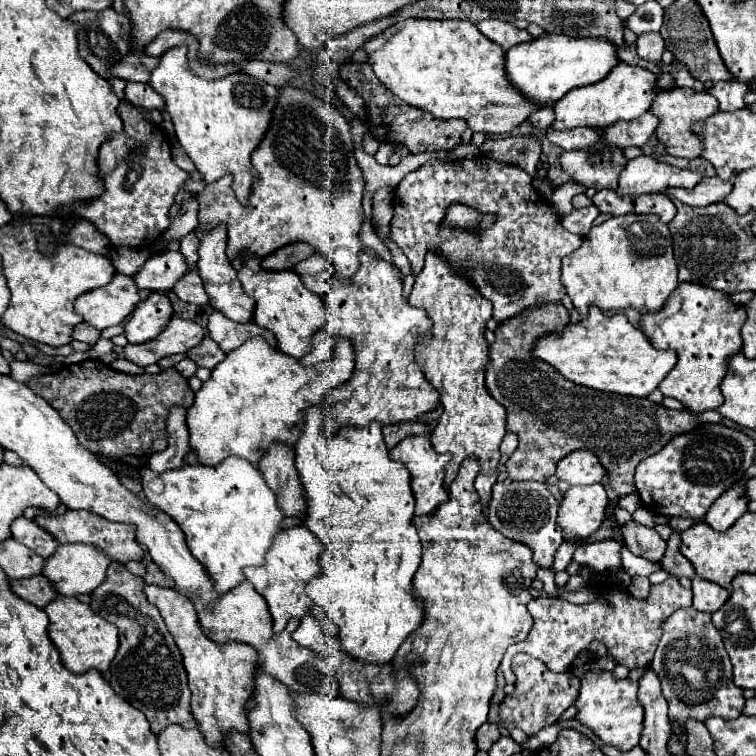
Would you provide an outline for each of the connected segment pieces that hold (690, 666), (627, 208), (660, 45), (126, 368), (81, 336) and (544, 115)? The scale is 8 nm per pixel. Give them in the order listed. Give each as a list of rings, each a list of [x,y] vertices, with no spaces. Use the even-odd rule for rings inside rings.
[[[694,607],[674,611],[662,623],[662,639],[650,669],[662,681],[662,695],[668,701],[670,717],[678,719],[682,725],[688,717],[704,721],[712,715],[724,719],[742,715],[742,689],[732,681],[732,663],[724,649],[722,637],[710,619],[710,613],[696,611]]]
[[[602,189],[598,191],[594,197],[592,197],[592,203],[598,205],[600,213],[608,213],[608,215],[626,215],[634,209],[634,203],[632,203],[632,197],[618,197],[616,191],[610,191],[610,189]]]
[[[642,33],[642,35],[638,35],[636,47],[638,47],[638,55],[642,59],[652,61],[652,63],[660,63],[660,57],[664,53],[664,41],[662,41],[660,33]]]
[[[119,358],[112,362],[111,367],[113,369],[116,369],[120,372],[130,374],[130,375],[137,375],[137,374],[143,374],[144,370],[142,367],[138,367],[137,365],[134,365],[130,361]]]
[[[80,323],[80,325],[74,329],[74,335],[72,335],[72,337],[78,339],[78,341],[84,341],[84,343],[94,345],[94,343],[100,339],[100,331],[94,329],[94,327],[88,325],[88,323]]]
[[[552,107],[538,109],[538,111],[534,111],[534,113],[530,115],[530,119],[528,119],[528,121],[530,121],[530,125],[532,125],[532,127],[546,131],[546,129],[552,125],[552,121],[554,121],[554,111],[552,111]]]

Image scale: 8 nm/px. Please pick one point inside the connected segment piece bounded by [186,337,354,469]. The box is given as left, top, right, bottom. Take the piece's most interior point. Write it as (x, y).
(257, 395)

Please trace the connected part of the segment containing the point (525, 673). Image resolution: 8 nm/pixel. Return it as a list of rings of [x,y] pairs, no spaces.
[[[526,653],[514,655],[512,671],[516,675],[514,693],[506,695],[502,705],[500,705],[500,719],[502,719],[500,725],[506,727],[508,731],[518,727],[526,735],[536,735],[542,727],[558,721],[560,715],[576,701],[576,697],[580,693],[578,675],[574,675],[574,673],[572,675],[570,673],[554,673],[554,671],[546,669],[546,665],[542,661],[536,661],[534,657],[526,655]]]

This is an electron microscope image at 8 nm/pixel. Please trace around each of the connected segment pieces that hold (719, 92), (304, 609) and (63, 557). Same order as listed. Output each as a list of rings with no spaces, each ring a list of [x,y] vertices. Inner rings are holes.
[[[720,81],[714,83],[714,87],[710,89],[710,93],[718,99],[720,107],[718,111],[738,111],[744,105],[744,95],[748,91],[748,85],[742,81]]]
[[[296,525],[292,529],[284,529],[276,535],[272,549],[266,555],[266,563],[260,567],[246,567],[244,575],[250,583],[254,583],[254,589],[266,599],[268,609],[272,613],[274,619],[274,633],[280,633],[286,627],[287,621],[290,619],[302,619],[306,615],[316,617],[322,625],[322,631],[326,635],[336,635],[338,629],[330,623],[330,619],[326,617],[326,613],[316,607],[306,595],[304,595],[304,587],[306,583],[316,577],[320,573],[320,557],[322,557],[324,545],[304,527],[304,525]]]
[[[60,545],[56,553],[46,557],[46,565],[42,567],[42,575],[52,581],[52,587],[56,589],[58,595],[80,595],[80,593],[92,593],[104,579],[106,579],[106,569],[110,565],[110,559],[98,551],[92,545]]]

